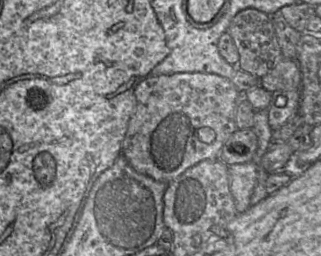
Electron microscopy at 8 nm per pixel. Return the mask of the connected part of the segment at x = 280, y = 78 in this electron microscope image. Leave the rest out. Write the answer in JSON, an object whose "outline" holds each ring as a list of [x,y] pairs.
{"outline":[[[283,56],[274,68],[260,79],[259,85],[270,93],[278,90],[301,91],[301,72],[297,62]]]}

